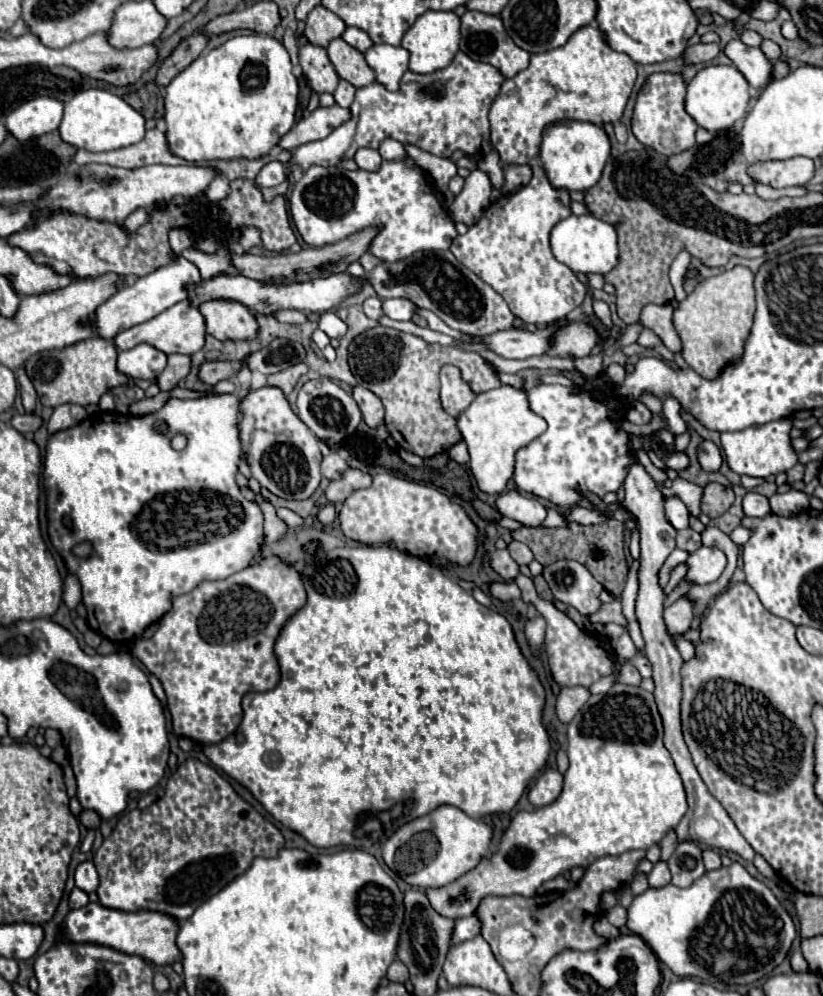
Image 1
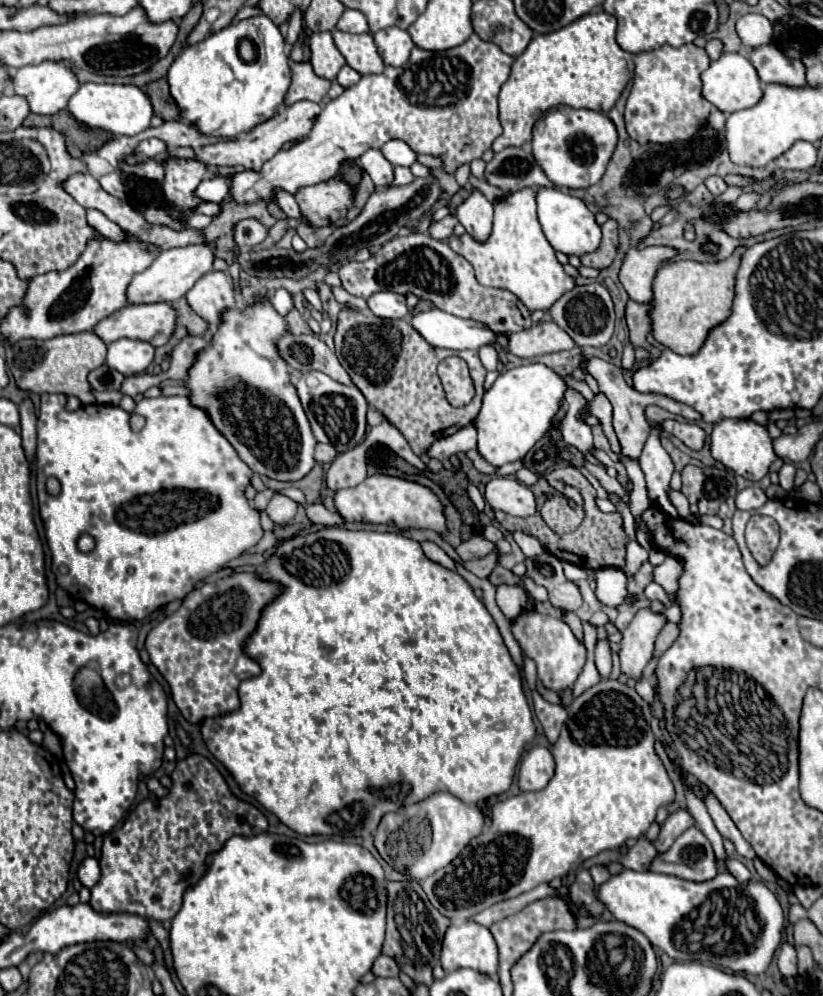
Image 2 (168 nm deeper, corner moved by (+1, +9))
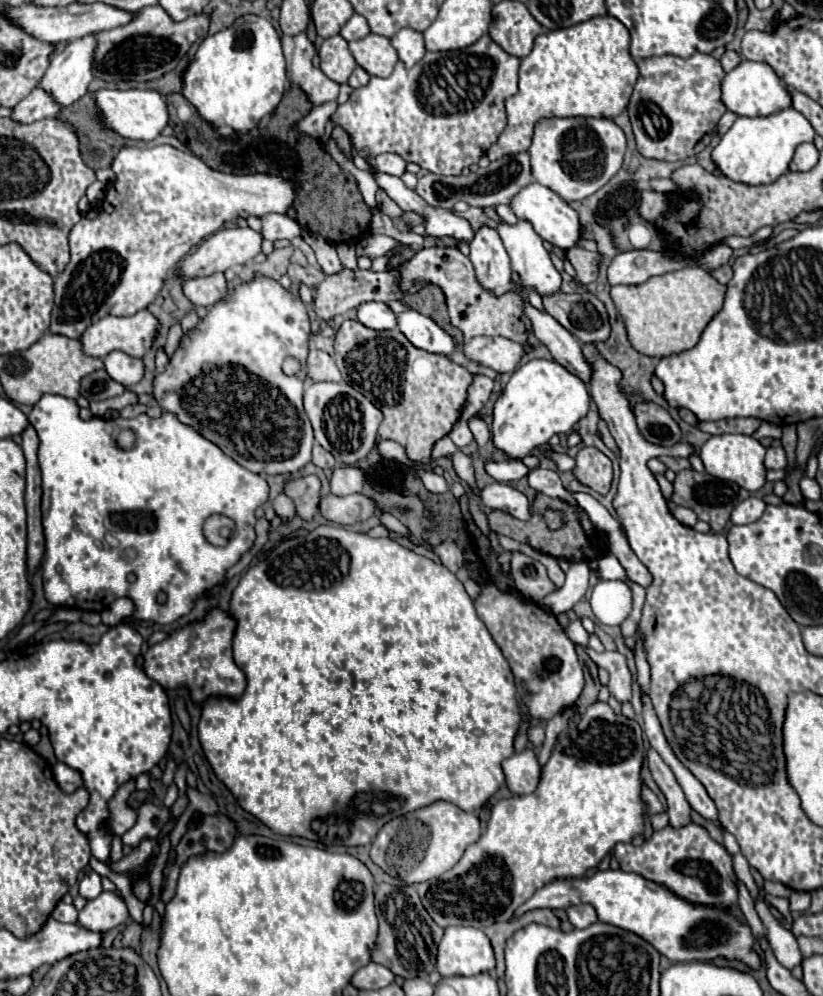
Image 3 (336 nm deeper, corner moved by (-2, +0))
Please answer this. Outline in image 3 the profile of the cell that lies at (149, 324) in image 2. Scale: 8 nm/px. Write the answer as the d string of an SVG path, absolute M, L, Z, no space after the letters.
M140 310L138 314L134 316L128 316L128 318L118 318L118 316L106 316L98 322L94 322L86 332L84 336L80 338L82 346L84 346L84 352L88 356L94 356L94 358L104 358L106 354L114 352L114 350L122 350L134 358L142 358L154 344L156 336L160 332L160 322L158 318L150 312L150 310Z

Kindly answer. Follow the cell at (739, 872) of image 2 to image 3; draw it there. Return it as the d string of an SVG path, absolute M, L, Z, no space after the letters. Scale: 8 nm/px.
M756 900L756 912L762 924L768 928L768 940L770 940L770 946L778 962L788 970L798 966L802 962L802 954L798 950L798 942L794 934L778 924L778 920L772 916L772 912L768 910L768 906L762 900Z

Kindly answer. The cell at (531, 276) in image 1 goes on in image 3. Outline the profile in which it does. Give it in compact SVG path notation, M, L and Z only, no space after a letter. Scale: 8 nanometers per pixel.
M518 220L516 224L500 222L498 232L500 232L504 248L506 248L508 256L510 256L512 272L520 276L520 286L524 290L536 290L542 298L546 298L550 294L558 294L560 286L562 286L562 276L554 268L554 264L550 260L550 254L544 248L544 240L536 234L536 230L530 226L530 222L522 222L522 220Z

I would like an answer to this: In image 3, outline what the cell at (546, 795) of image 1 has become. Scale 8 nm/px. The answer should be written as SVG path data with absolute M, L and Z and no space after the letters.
M530 748L506 758L502 770L506 774L506 784L514 794L532 794L534 786L538 786L538 774L542 774L542 766Z

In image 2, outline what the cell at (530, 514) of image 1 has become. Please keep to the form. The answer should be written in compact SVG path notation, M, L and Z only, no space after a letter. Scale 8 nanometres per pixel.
M491 477L485 485L485 501L489 501L493 509L515 517L529 517L537 513L533 493L515 477Z

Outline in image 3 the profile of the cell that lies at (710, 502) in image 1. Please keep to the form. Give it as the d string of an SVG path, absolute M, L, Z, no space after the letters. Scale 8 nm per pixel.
M682 470L676 474L676 480L674 480L672 502L678 506L694 510L700 520L704 520L712 526L712 532L722 532L726 528L726 524L730 522L730 512L738 504L738 486L734 482L714 478L710 474L700 474L694 470Z

